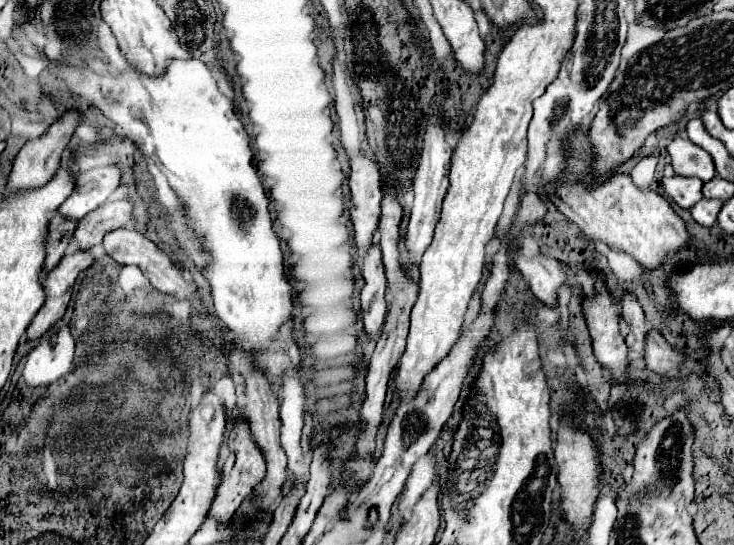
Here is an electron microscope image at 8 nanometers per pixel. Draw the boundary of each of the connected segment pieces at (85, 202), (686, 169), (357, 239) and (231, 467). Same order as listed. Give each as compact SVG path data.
M105 165L77 173L75 179L77 187L73 189L73 195L57 209L59 215L69 215L69 219L81 219L89 211L103 205L107 197L119 187L121 171L117 165Z
M675 139L667 145L671 165L677 175L697 177L701 181L711 181L715 177L713 159L701 147L693 145L689 139Z
M359 155L351 161L349 175L351 189L351 223L353 223L353 243L365 253L375 243L375 233L381 217L381 179L375 161Z
M241 417L235 419L235 425L229 433L227 445L229 445L229 455L221 467L221 483L217 487L217 495L215 495L215 499L211 503L211 511L209 511L209 517L215 519L217 523L223 523L223 525L233 519L233 515L239 509L239 505L243 503L243 499L265 477L265 459L263 459L261 451L257 449L257 445L253 443L253 439L249 435L249 427Z

